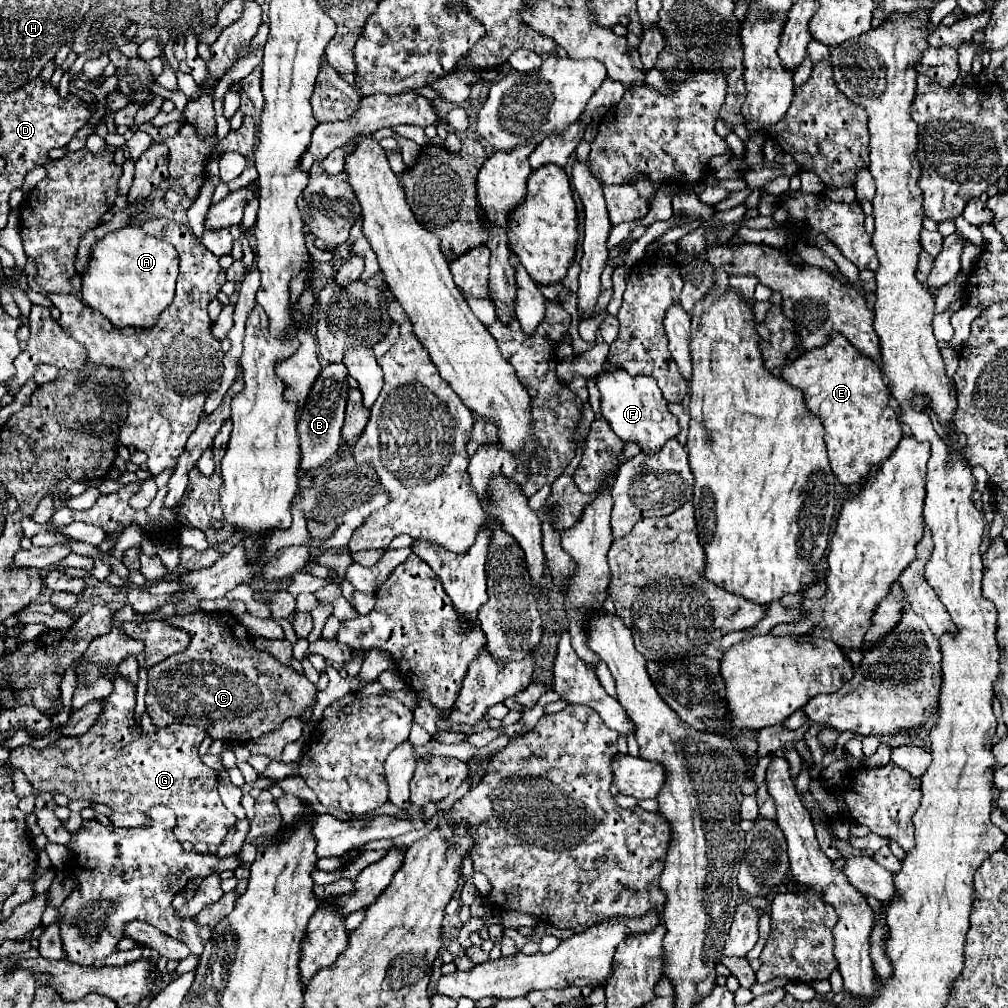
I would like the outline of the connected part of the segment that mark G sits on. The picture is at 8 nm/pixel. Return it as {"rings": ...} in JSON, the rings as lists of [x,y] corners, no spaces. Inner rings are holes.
{"rings":[[[116,675],[114,691],[88,733],[72,739],[62,737],[44,749],[32,745],[16,747],[8,761],[26,775],[38,793],[62,793],[68,799],[88,799],[124,813],[166,805],[178,815],[174,835],[180,843],[204,841],[208,845],[220,845],[228,829],[236,823],[236,815],[224,807],[218,795],[218,773],[204,765],[198,755],[206,731],[198,725],[174,723],[154,735],[144,733],[136,725],[134,707],[136,687],[122,675]]]}

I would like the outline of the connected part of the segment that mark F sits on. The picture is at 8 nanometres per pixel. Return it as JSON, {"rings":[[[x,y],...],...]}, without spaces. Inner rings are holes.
{"rings":[[[614,369],[608,375],[600,375],[596,379],[596,385],[602,393],[600,405],[602,405],[602,417],[610,423],[612,431],[622,441],[638,443],[642,453],[654,455],[668,439],[674,439],[680,433],[678,419],[668,411],[668,401],[662,397],[662,391],[658,389],[656,381],[646,375],[628,375],[622,369]]]}

